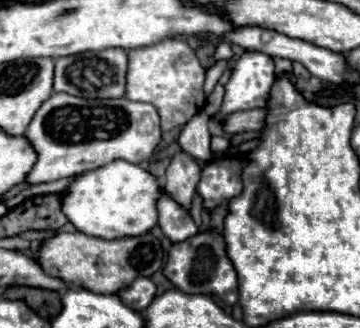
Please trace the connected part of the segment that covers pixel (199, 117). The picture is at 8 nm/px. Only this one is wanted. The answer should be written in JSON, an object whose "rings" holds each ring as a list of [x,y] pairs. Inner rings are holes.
{"rings":[[[199,112],[183,126],[183,132],[179,134],[179,146],[187,154],[201,158],[205,162],[211,160],[211,148],[209,148],[211,136],[207,130],[207,122],[209,122],[209,116],[205,112]]]}

